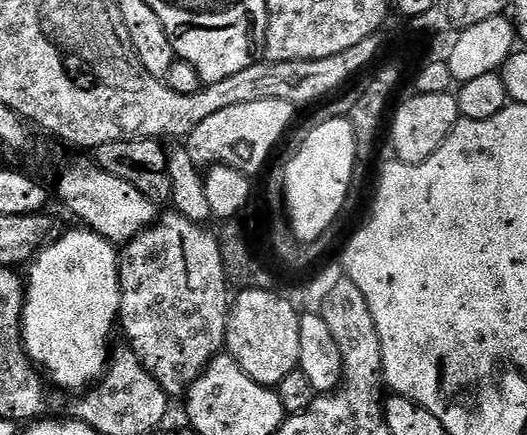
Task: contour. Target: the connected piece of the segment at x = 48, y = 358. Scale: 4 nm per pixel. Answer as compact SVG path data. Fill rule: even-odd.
M70 229L62 238L51 240L29 262L30 278L24 281L22 302L22 346L26 355L43 374L48 375L62 389L85 391L105 374L110 354L110 336L120 321L122 312L122 288L118 278L120 253L110 242L93 229Z

